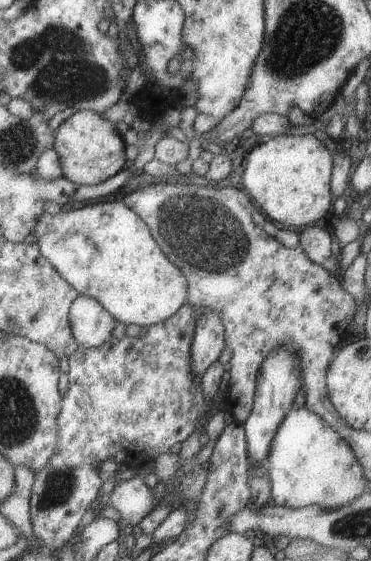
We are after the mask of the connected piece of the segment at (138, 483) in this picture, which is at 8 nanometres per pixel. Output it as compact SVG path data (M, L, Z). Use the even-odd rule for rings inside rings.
M129 477L115 485L107 495L109 506L120 515L122 525L136 525L153 508L157 506L153 491L141 478Z

